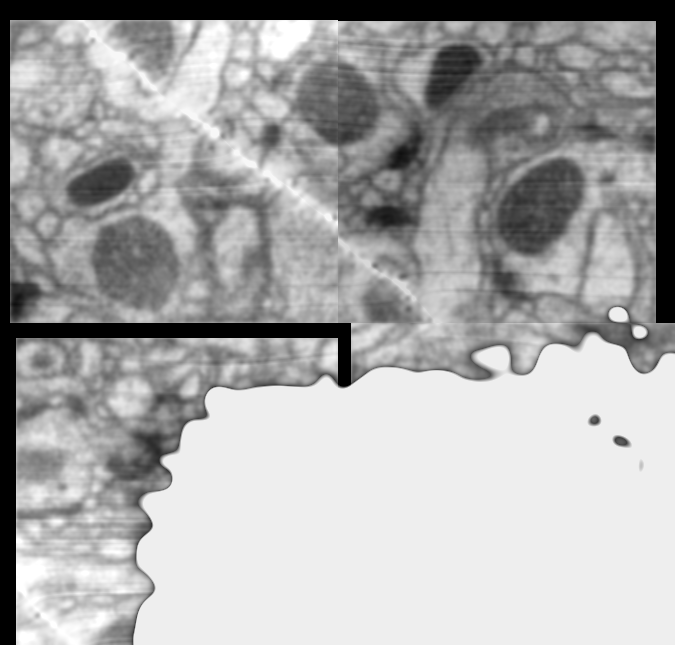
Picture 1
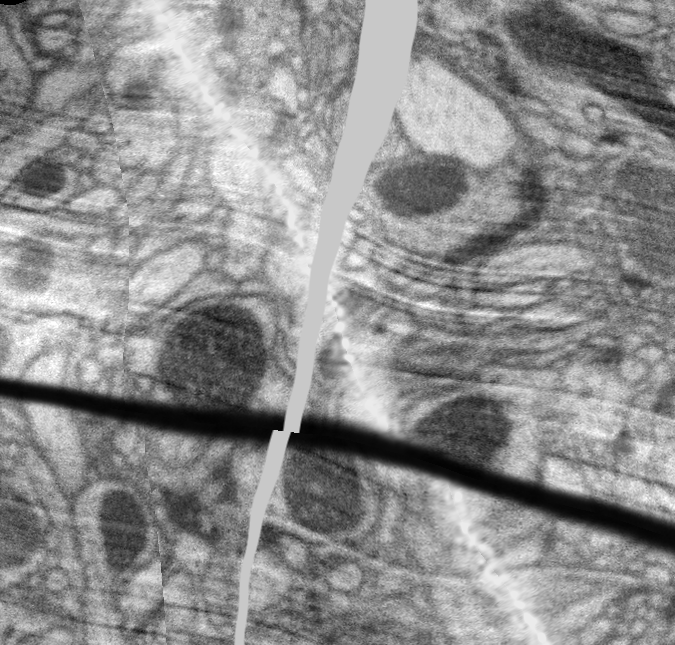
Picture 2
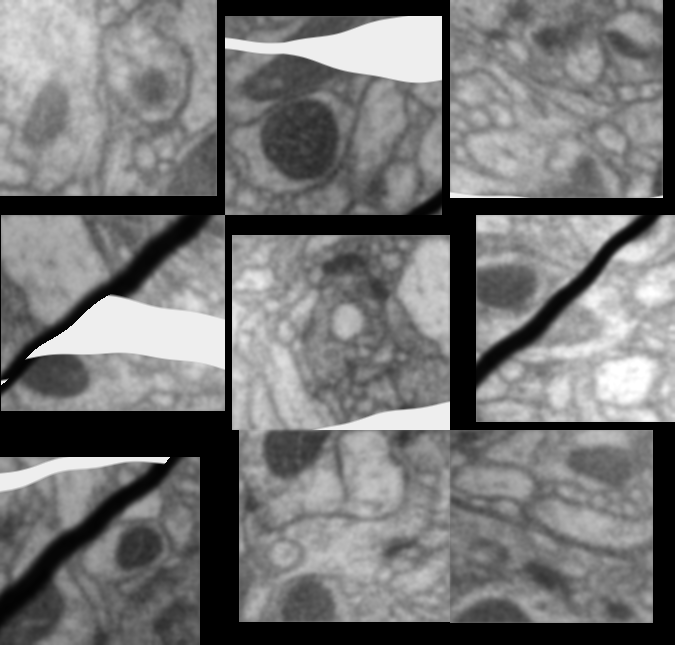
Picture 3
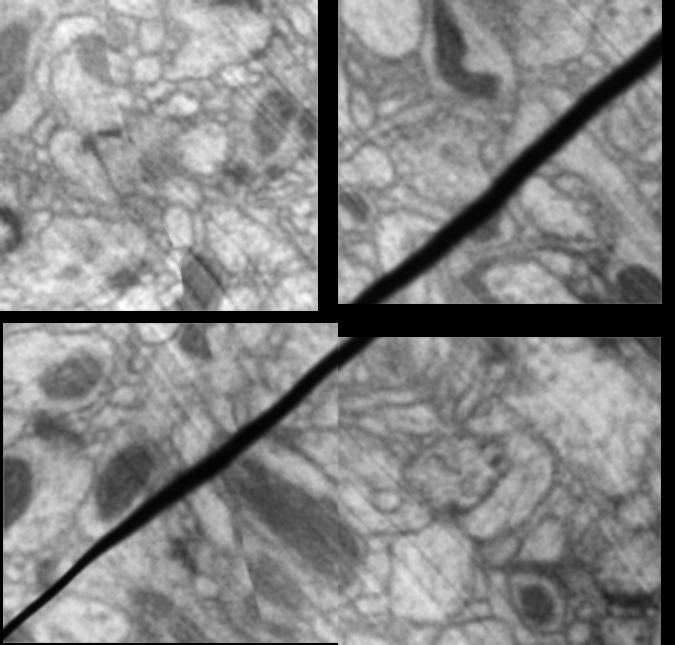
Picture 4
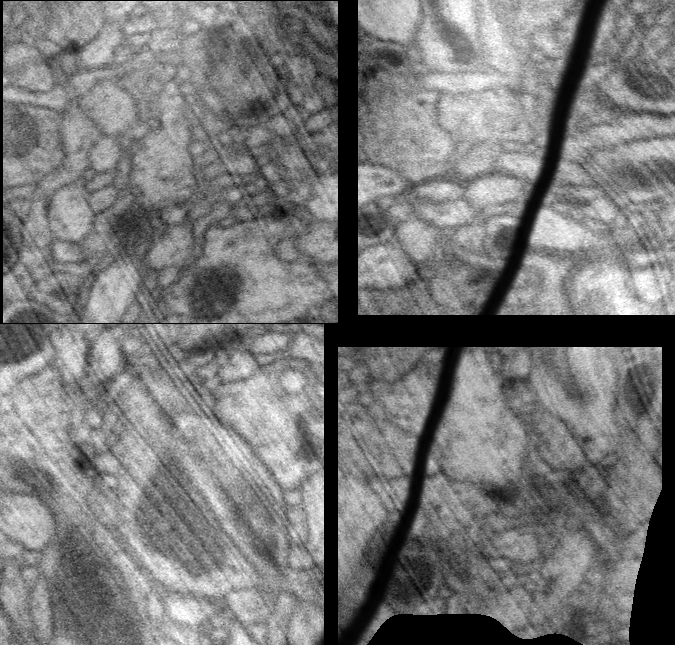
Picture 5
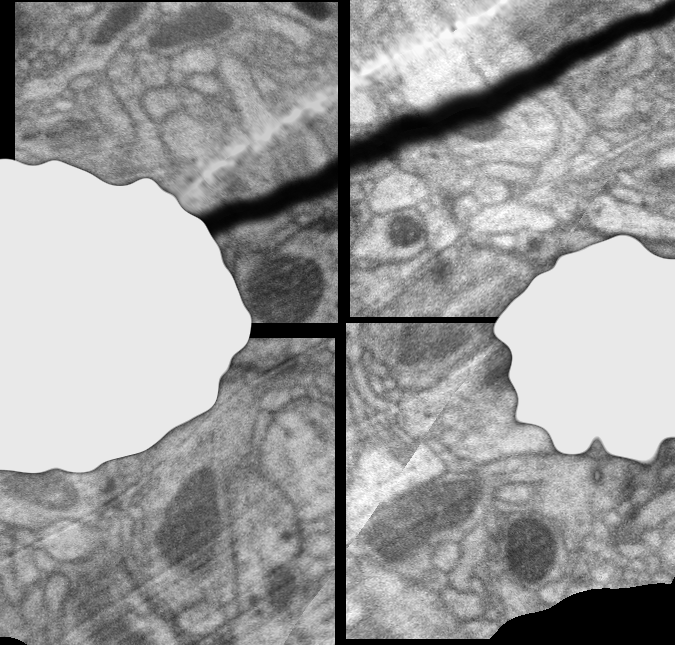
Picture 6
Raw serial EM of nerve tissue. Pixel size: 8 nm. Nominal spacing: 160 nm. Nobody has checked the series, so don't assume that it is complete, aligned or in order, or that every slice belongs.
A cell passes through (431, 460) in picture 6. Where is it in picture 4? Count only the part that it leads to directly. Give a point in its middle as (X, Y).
(434, 568)

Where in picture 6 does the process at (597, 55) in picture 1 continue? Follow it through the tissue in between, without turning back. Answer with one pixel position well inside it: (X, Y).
(511, 218)

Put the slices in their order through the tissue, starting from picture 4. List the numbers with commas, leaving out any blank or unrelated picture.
4, 5, 6, 3, 1, 2

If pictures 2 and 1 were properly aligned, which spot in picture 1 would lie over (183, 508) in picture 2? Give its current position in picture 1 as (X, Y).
(305, 307)

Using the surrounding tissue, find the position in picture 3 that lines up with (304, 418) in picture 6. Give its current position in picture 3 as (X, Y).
(150, 18)

